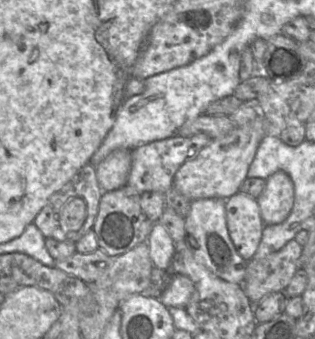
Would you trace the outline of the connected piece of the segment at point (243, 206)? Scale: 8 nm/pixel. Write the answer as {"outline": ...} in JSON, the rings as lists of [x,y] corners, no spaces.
{"outline":[[[238,191],[225,201],[225,216],[230,238],[248,262],[257,251],[265,226],[257,199]]]}

